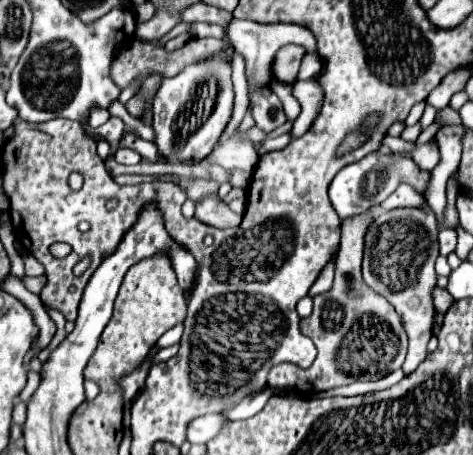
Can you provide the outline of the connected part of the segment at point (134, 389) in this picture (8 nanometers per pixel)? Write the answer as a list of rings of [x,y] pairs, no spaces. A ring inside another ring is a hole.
[[[156,346],[150,350],[148,358],[142,362],[142,366],[138,370],[134,370],[132,374],[128,374],[128,378],[122,378],[120,380],[120,386],[124,388],[124,404],[131,404],[138,392],[144,387],[146,382],[146,376],[148,376],[150,370],[150,358],[156,354]]]

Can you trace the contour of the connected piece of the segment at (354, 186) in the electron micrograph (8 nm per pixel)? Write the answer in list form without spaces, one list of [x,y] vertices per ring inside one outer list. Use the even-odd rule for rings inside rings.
[[[368,154],[364,156],[360,162],[354,162],[354,164],[348,164],[346,168],[342,168],[332,184],[330,184],[330,202],[336,210],[336,214],[340,216],[340,220],[346,220],[350,216],[358,216],[362,212],[366,212],[368,208],[372,208],[374,204],[380,204],[386,200],[386,196],[390,196],[396,186],[400,182],[408,182],[412,184],[418,192],[424,192],[424,186],[428,182],[428,172],[422,172],[418,170],[418,166],[412,162],[412,160],[406,160],[406,158],[398,158],[394,154]]]

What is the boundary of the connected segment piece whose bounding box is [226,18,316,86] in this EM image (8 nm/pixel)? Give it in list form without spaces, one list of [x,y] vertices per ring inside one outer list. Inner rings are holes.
[[[232,18],[226,26],[226,34],[228,34],[230,42],[234,44],[234,48],[246,58],[246,78],[248,78],[250,86],[272,82],[272,60],[282,46],[300,44],[306,48],[306,52],[316,50],[314,36],[306,28],[300,28],[296,24],[294,26],[292,24],[256,24],[250,20]]]

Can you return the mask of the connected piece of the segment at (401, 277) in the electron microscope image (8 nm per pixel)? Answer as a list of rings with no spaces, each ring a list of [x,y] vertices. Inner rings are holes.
[[[394,208],[382,212],[374,218],[364,236],[364,282],[396,308],[410,340],[408,356],[402,366],[406,376],[416,370],[428,354],[428,342],[432,338],[432,324],[436,316],[432,290],[436,288],[434,262],[440,256],[438,248],[438,220],[432,210],[420,208]]]

